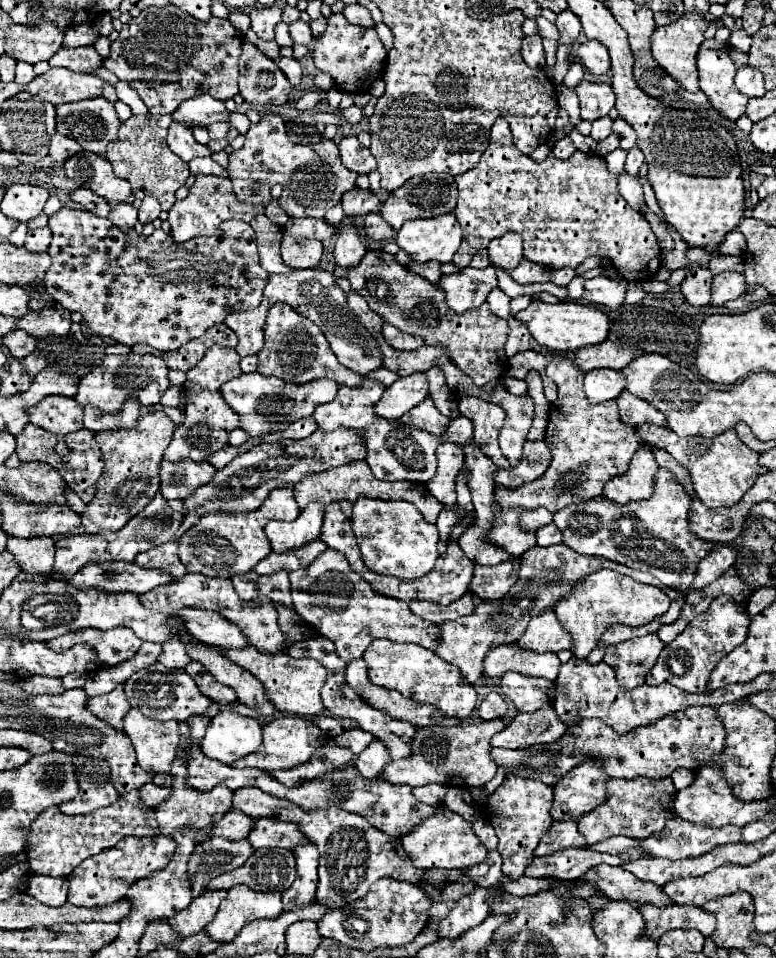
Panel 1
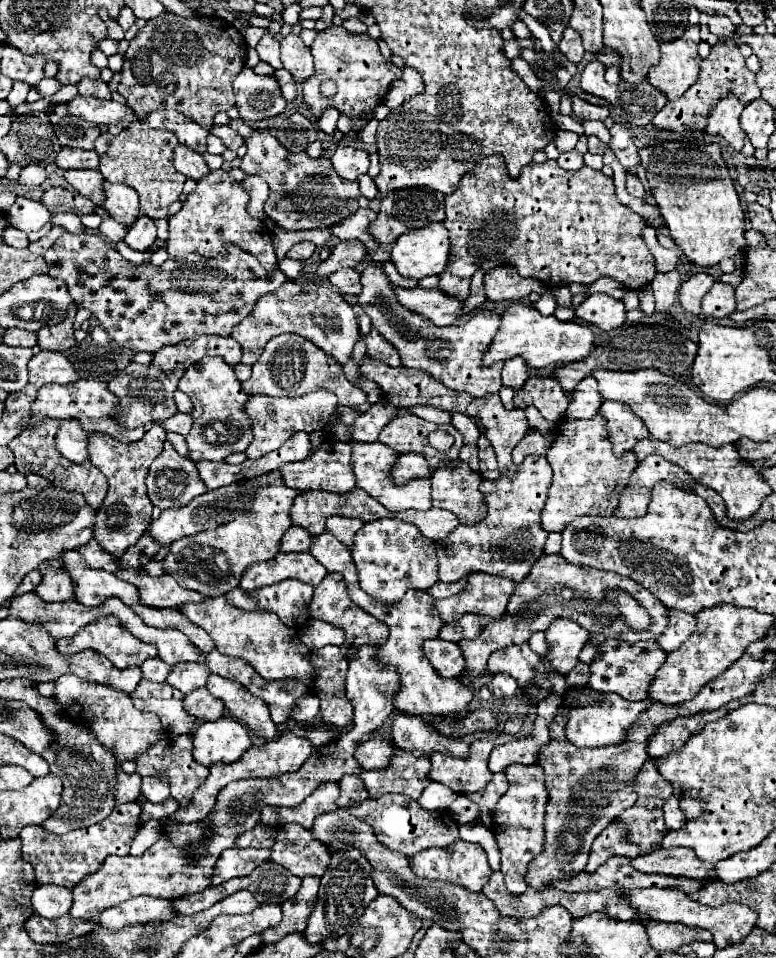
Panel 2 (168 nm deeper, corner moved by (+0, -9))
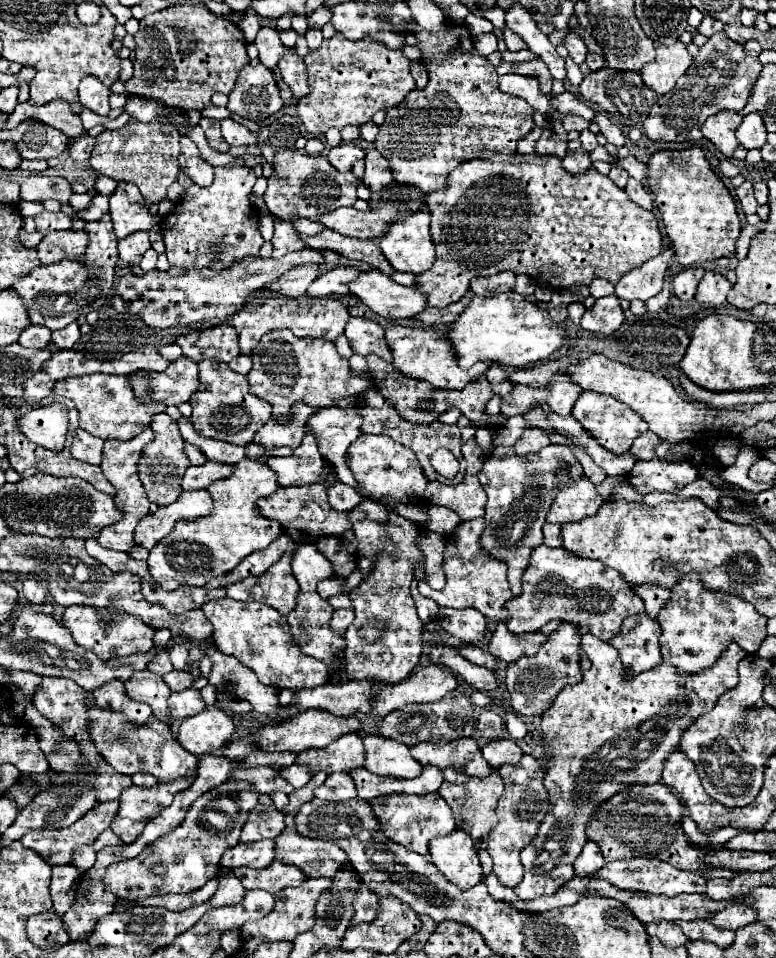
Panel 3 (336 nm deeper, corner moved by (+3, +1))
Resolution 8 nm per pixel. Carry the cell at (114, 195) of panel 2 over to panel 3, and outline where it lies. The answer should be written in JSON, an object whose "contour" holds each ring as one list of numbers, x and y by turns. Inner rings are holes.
{"contour":[[120,182,110,196,110,216,118,238,134,232,150,232,158,224,158,218,150,214,144,196,132,182]]}

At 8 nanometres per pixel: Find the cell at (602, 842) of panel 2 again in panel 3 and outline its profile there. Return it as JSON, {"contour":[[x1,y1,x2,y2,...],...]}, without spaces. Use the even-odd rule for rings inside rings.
{"contour":[[586,842,584,850,580,852,580,856,574,862,576,876,592,876,596,870,600,870,600,866,604,866,604,858,602,858,596,842]]}

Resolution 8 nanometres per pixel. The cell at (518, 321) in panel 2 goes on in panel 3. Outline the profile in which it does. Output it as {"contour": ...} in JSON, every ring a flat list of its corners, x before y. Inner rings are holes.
{"contour":[[514,292,490,298,472,294,470,304,448,330,448,342,452,342,452,348,456,348,456,358,464,370,476,362,496,362,502,366,524,368,528,364,548,360,548,356,556,352,564,340,566,330,556,326,546,310,520,298]]}

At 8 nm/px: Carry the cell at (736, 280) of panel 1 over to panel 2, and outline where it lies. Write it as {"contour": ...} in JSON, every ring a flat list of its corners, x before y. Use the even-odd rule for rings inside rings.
{"contour":[[715,282,703,298,703,314,713,318,725,318,735,310,735,290,731,284]]}

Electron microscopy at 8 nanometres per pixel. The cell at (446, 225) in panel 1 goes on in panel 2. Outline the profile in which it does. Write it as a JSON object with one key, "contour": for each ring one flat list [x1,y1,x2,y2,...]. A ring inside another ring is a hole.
{"contour":[[441,222,399,236,391,250,391,260,399,274,417,280,431,274,441,274,449,262,449,256,449,236]]}

